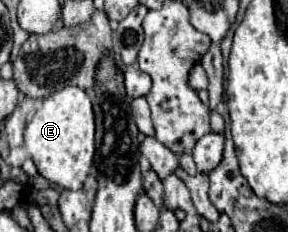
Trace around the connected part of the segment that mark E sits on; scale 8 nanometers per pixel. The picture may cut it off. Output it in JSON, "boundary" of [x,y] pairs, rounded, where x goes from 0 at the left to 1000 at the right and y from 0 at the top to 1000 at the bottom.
{"boundary":[[[229,371],[160,414],[83,560],[83,638],[139,759],[229,819],[285,810],[326,672],[326,483],[299,397],[271,371]]]}

